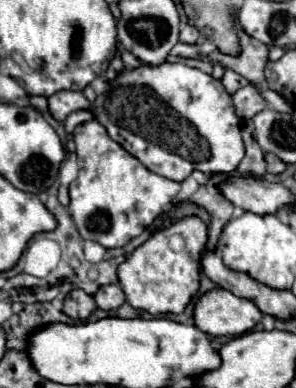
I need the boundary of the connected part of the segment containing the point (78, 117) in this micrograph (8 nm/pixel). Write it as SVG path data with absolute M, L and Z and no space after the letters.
M75 110L75 112L71 112L71 114L67 116L67 120L65 120L65 130L67 130L67 132L73 132L75 126L79 126L79 124L83 124L83 122L89 122L89 120L93 120L93 112L91 112L91 110Z

